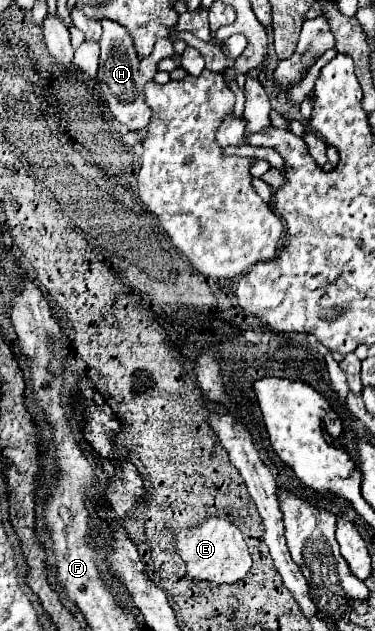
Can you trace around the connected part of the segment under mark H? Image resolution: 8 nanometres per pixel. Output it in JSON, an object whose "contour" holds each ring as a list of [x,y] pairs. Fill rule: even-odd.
{"contour":[[[102,19],[100,23],[104,33],[100,39],[100,63],[98,63],[98,73],[92,89],[102,99],[102,109],[106,111],[106,115],[112,115],[126,131],[144,129],[150,123],[150,107],[146,107],[144,103],[144,85],[146,81],[152,81],[152,77],[156,75],[158,61],[172,55],[172,59],[178,59],[180,63],[180,55],[173,55],[176,54],[173,44],[170,38],[165,37],[156,42],[149,57],[140,60],[126,27],[110,19]]]}

